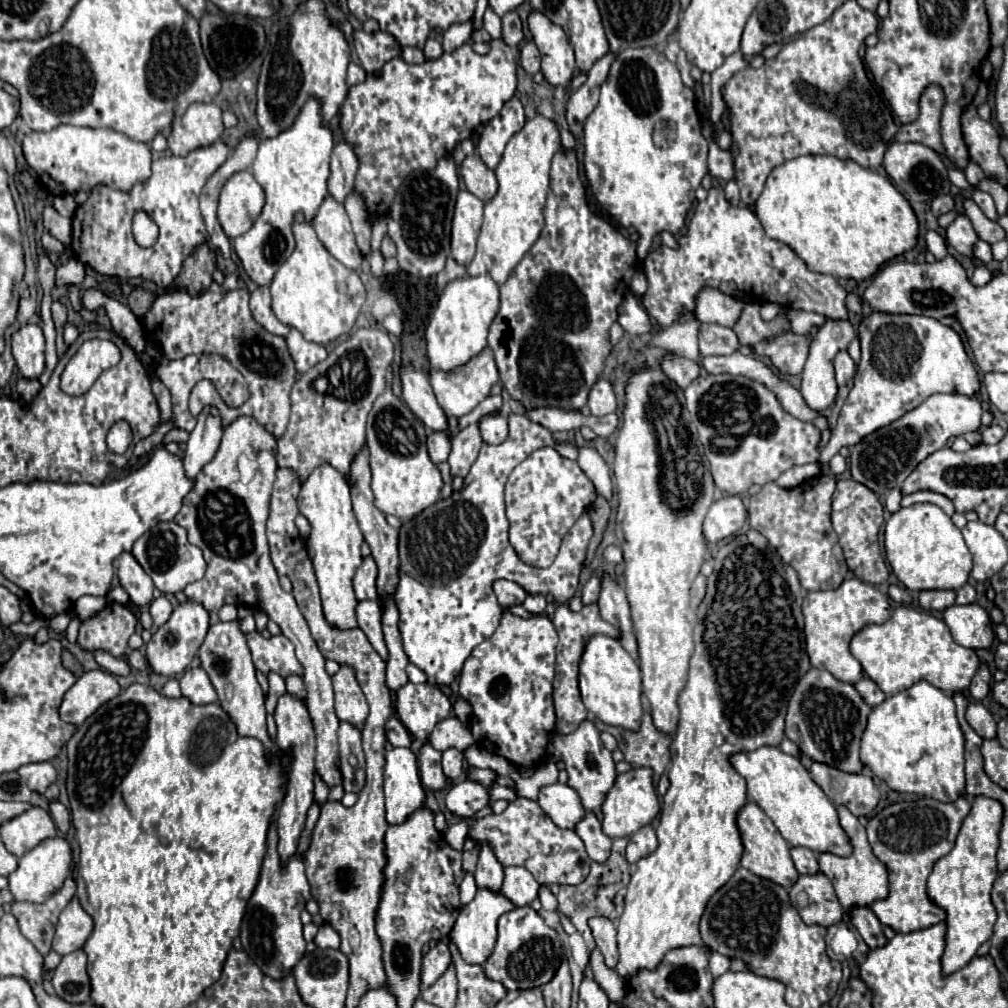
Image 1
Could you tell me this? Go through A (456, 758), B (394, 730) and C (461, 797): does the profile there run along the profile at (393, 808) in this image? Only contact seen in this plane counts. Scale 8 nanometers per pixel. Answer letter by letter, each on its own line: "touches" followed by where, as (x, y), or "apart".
A: apart
B: touches (399, 746)
C: apart

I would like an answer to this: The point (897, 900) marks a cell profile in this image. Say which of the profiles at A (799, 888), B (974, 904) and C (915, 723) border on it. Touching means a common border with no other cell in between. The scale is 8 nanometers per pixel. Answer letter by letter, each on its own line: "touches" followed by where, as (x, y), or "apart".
A: apart
B: touches (941, 857)
C: touches (942, 801)

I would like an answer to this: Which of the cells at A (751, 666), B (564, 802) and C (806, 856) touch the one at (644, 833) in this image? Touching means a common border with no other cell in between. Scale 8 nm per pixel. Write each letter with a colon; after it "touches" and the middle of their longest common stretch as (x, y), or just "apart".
A: touches (651, 852)
B: apart
C: apart

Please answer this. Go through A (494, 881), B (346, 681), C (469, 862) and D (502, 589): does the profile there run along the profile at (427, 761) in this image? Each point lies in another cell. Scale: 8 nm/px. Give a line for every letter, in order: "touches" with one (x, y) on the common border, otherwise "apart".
A: apart
B: apart
C: apart
D: apart

